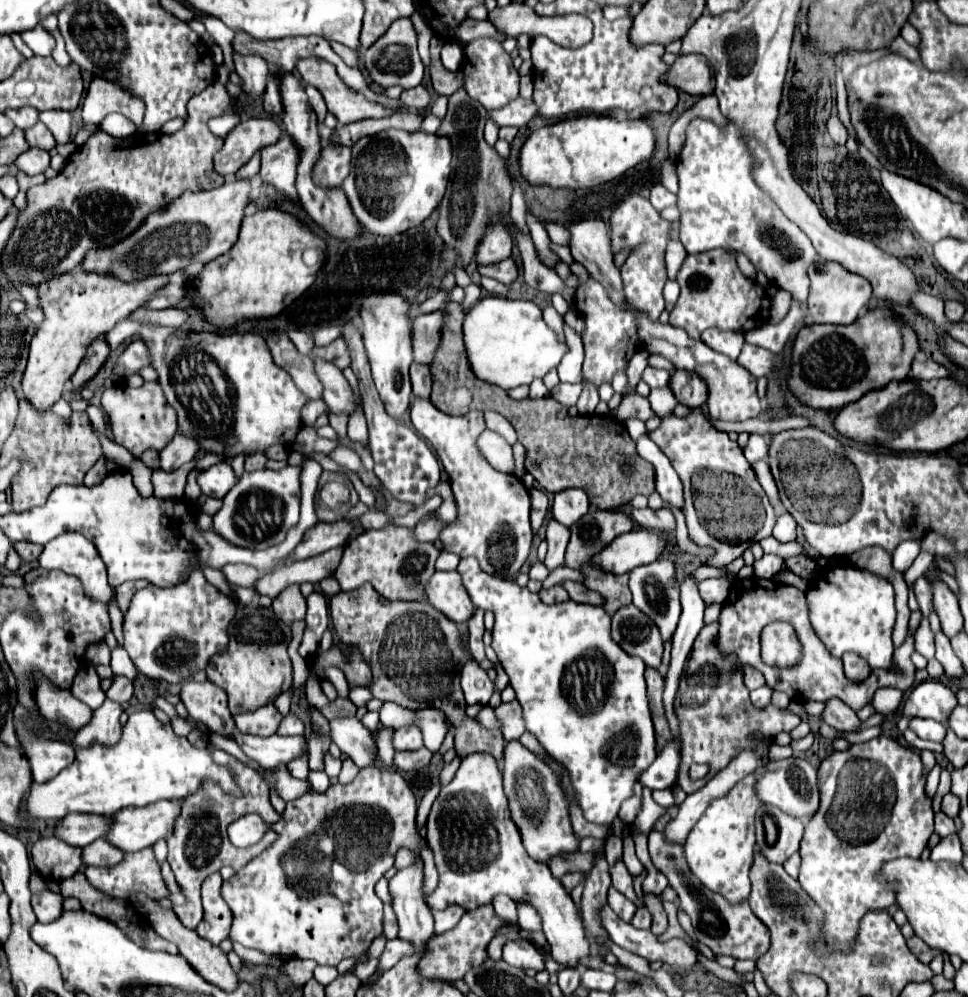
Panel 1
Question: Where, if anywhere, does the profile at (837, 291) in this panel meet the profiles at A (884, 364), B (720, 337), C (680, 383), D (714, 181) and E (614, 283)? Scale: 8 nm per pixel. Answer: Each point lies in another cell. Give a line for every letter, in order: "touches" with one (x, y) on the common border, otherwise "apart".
A: touches (833, 324)
B: apart
C: apart
D: touches (808, 288)
E: apart

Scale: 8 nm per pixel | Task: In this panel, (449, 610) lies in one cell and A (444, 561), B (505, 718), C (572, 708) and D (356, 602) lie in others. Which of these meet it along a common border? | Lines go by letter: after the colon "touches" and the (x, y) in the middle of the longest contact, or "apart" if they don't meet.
A: touches (446, 570)
B: apart
C: touches (465, 589)
D: touches (445, 615)

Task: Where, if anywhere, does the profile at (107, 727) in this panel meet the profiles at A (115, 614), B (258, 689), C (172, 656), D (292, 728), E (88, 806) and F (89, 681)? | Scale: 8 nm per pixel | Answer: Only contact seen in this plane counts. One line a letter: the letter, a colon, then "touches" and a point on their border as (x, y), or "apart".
A: apart
B: apart
C: apart
D: apart
E: touches (102, 744)
F: touches (101, 705)

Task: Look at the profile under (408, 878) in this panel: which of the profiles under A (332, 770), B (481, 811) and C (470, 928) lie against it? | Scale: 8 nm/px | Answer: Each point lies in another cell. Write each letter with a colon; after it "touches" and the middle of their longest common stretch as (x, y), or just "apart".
A: apart
B: touches (427, 903)
C: touches (429, 939)

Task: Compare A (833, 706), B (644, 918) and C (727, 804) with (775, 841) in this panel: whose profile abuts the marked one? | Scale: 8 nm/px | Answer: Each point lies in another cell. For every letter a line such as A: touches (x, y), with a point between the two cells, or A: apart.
A: apart
B: apart
C: touches (754, 827)

